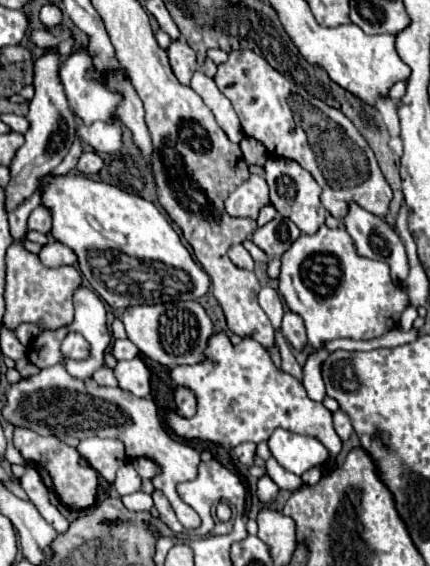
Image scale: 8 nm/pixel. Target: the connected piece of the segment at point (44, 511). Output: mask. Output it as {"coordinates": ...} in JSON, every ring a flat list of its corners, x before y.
{"coordinates":[[25,465,25,475,21,477,21,487,29,495,31,503,37,507,37,511,43,515,43,518,49,523,57,533,65,533,69,527,69,521,65,519,57,507,49,499,49,489,43,485,37,469,33,465]]}

